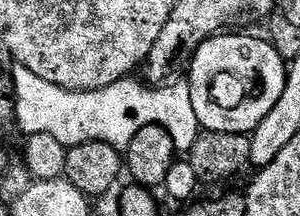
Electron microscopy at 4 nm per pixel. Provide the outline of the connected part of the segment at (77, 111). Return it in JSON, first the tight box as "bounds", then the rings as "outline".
{"bounds":[16,69,201,152],"outline":[[[20,69],[17,74],[16,103],[18,129],[24,130],[27,136],[52,134],[68,148],[86,142],[104,142],[125,148],[133,136],[141,132],[141,128],[163,126],[171,131],[180,151],[190,152],[194,149],[201,127],[197,112],[193,112],[190,85],[186,81],[176,81],[156,88],[146,81],[135,80],[128,76],[117,84],[109,84],[104,90],[66,90],[57,84],[49,84],[49,80],[41,80],[41,76],[33,72]]]}

